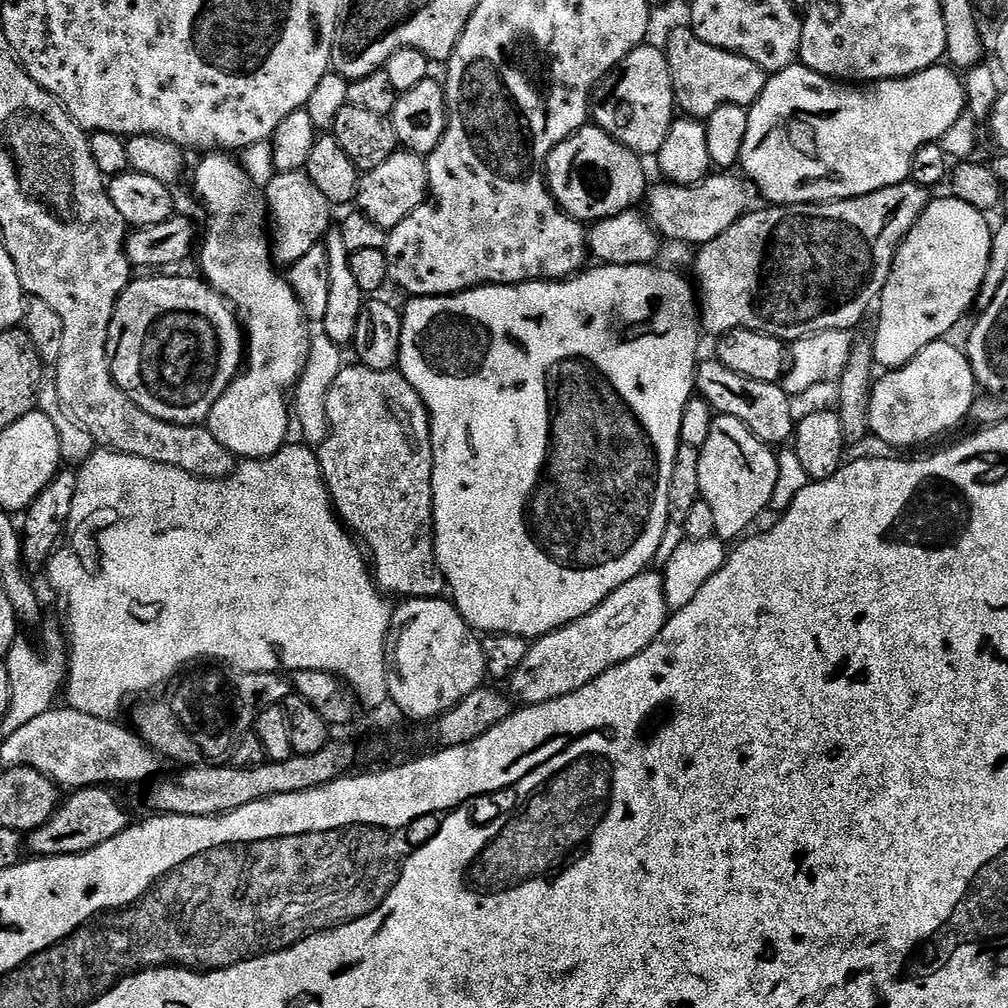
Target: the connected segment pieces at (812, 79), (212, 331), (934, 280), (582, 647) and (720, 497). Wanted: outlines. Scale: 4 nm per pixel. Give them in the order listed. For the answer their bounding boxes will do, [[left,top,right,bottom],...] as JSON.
[[739,62,966,206],[108,274,246,426],[874,198,993,370],[510,570,670,706],[699,415,780,542]]

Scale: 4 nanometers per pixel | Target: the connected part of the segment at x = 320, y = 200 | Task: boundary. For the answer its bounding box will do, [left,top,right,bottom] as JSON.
[266,171,334,266]

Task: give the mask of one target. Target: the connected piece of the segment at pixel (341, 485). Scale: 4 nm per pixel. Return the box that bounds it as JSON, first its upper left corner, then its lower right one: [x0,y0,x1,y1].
[318,367,446,600]

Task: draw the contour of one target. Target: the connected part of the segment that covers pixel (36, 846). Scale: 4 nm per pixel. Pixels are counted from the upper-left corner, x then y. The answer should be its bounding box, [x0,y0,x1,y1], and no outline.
[27,786,130,859]

